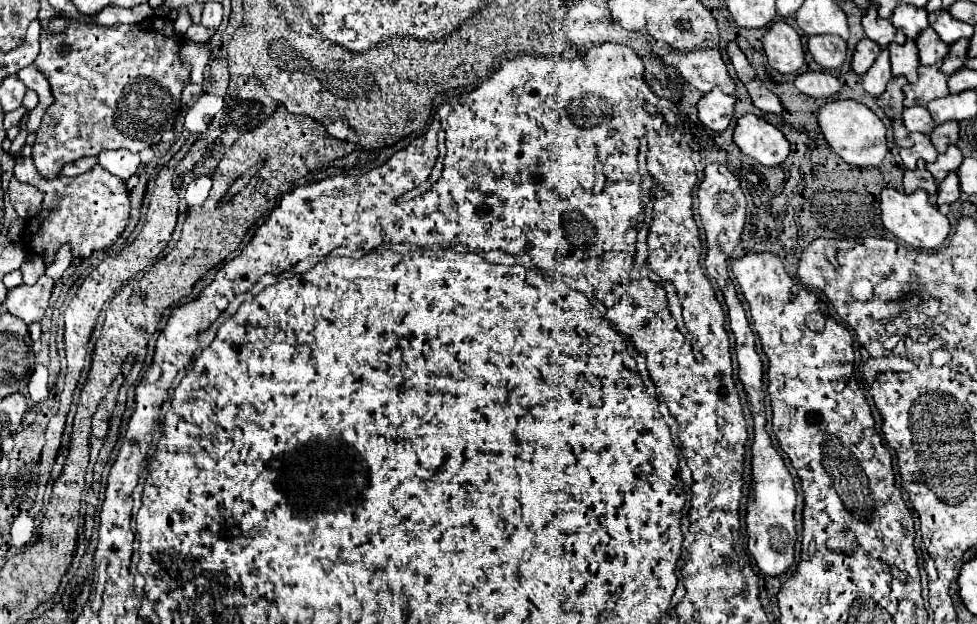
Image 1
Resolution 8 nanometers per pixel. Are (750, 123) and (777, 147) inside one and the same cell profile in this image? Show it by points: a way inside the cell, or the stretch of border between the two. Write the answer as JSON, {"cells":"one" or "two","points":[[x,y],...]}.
{"cells":"one","points":[[764,134]]}

